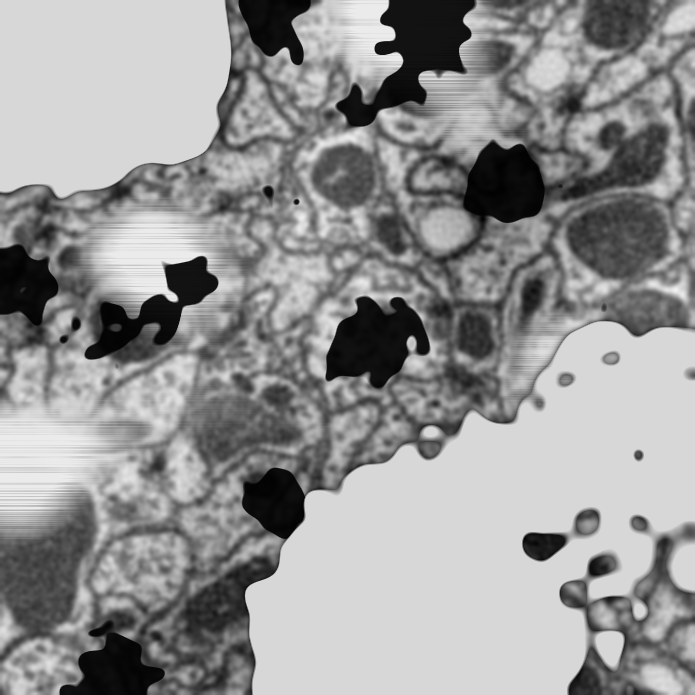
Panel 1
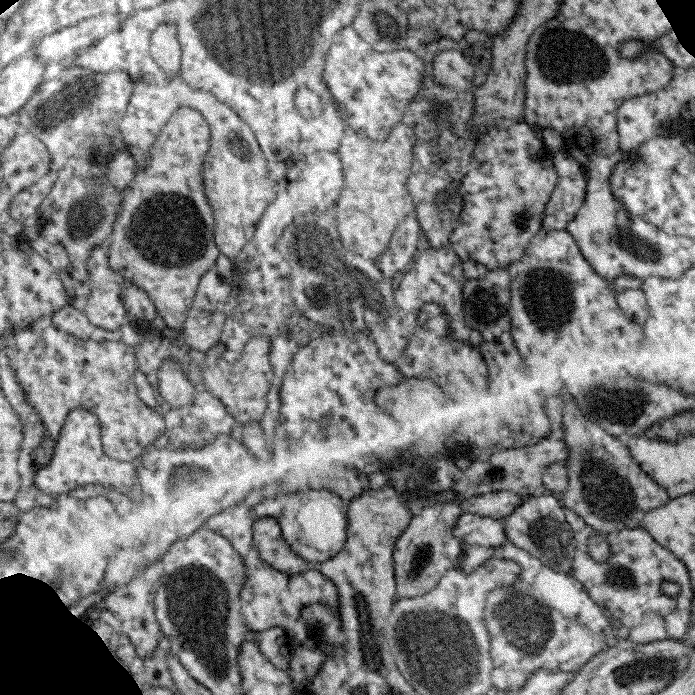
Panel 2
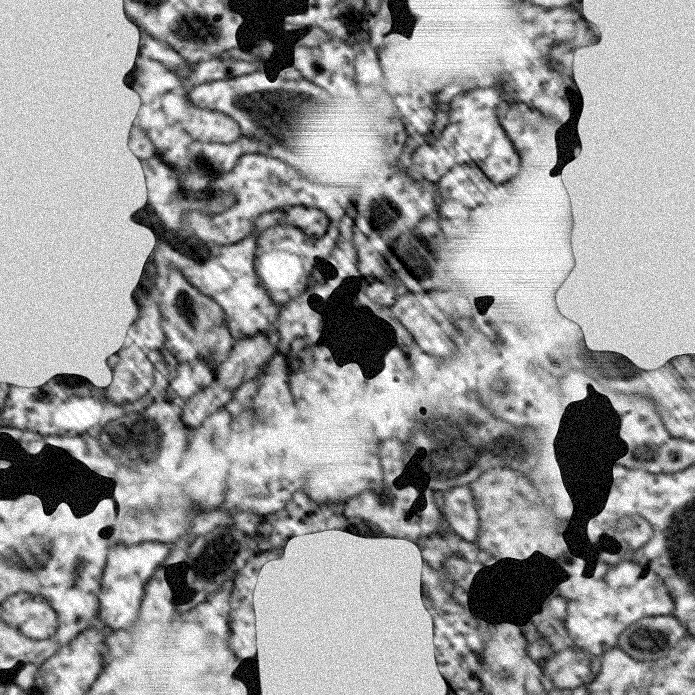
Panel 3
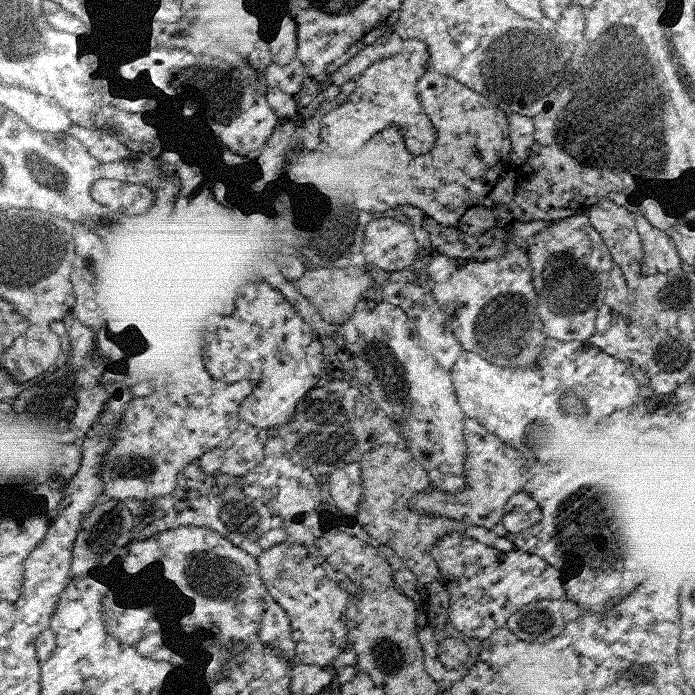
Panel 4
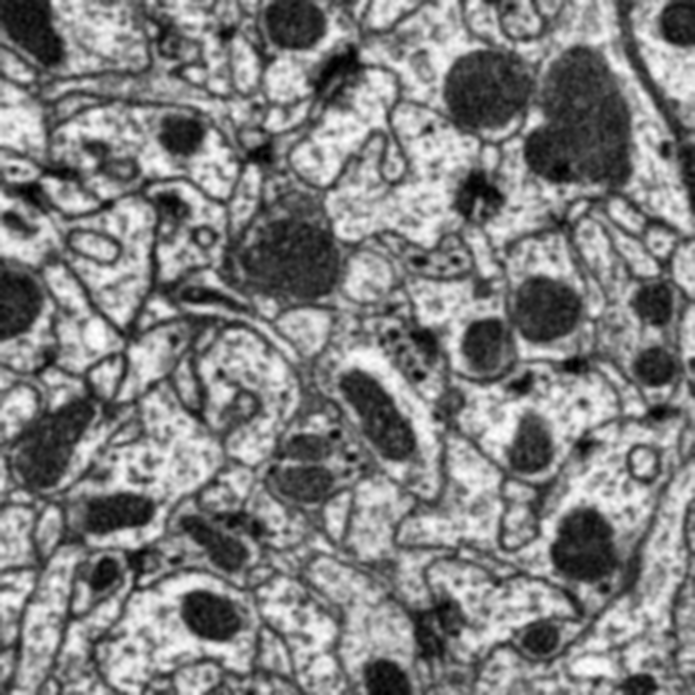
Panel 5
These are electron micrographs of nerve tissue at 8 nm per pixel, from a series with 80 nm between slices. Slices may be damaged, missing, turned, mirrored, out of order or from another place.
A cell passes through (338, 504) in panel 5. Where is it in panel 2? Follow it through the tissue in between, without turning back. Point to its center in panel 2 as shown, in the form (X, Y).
(398, 250)

